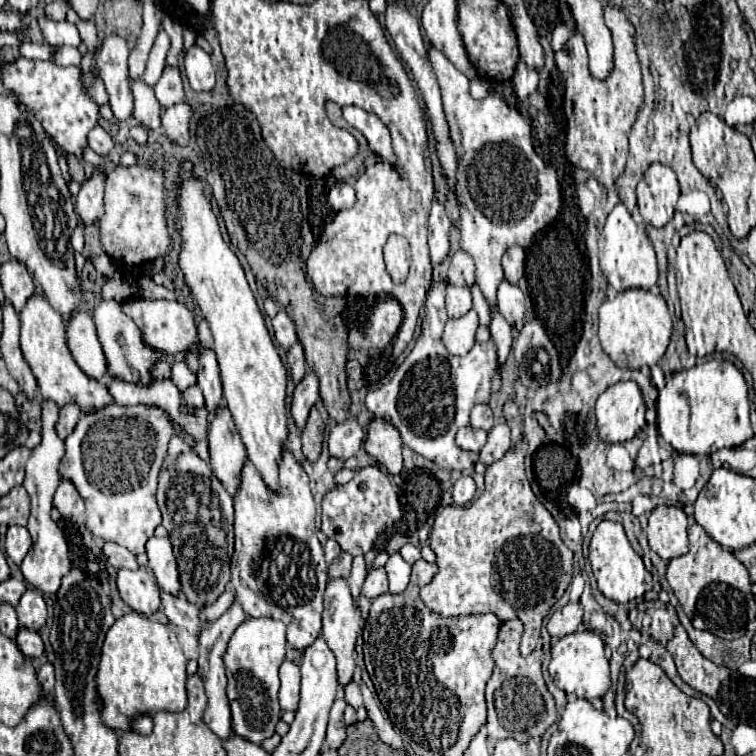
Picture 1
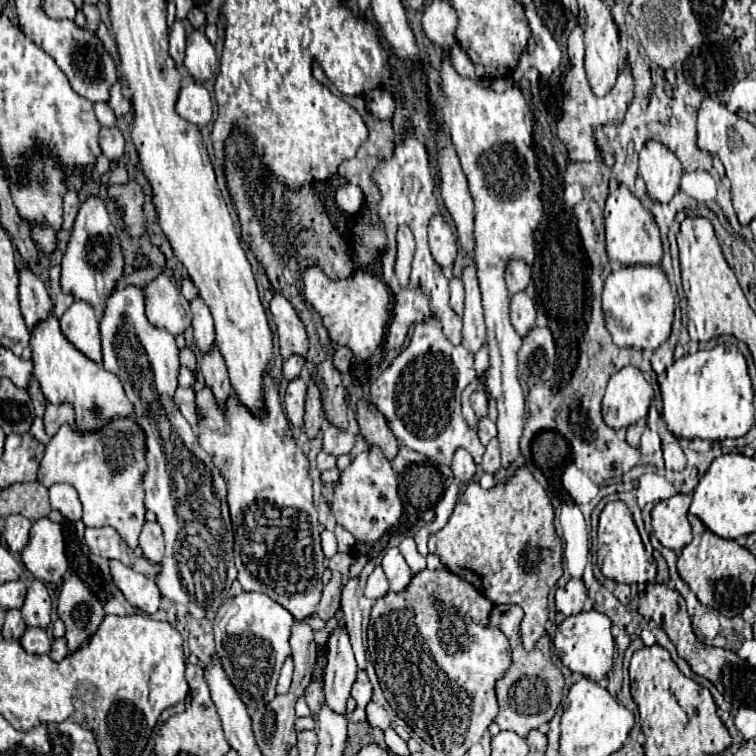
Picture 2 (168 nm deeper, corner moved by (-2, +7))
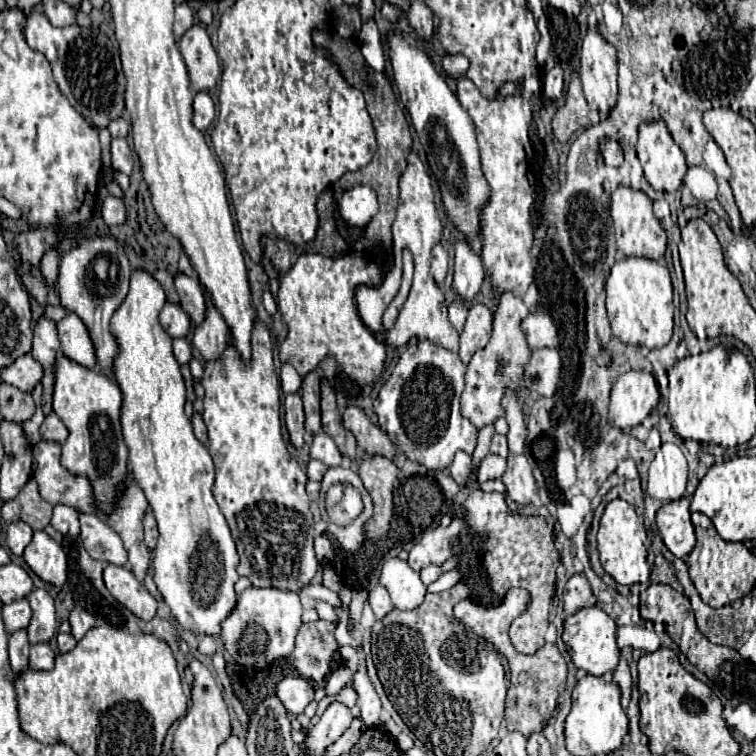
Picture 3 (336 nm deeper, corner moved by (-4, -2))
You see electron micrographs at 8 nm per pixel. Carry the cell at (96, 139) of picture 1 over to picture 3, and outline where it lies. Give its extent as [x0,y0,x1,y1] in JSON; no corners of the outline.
[110,138,134,174]

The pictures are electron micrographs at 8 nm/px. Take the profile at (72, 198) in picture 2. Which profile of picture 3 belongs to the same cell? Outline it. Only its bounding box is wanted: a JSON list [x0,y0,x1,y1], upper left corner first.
[40,246,60,286]

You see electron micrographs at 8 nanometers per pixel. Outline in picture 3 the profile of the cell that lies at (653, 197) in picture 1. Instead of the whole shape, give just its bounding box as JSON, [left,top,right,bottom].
[638,120,688,192]

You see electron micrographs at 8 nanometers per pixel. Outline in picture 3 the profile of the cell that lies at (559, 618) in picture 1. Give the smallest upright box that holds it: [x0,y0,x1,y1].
[562,574,594,614]

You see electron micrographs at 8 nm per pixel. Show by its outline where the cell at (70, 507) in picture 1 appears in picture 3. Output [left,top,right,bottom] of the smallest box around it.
[52,504,80,536]

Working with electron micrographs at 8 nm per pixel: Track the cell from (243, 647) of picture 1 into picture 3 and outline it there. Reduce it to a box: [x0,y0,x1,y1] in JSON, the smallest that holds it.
[220,588,302,672]

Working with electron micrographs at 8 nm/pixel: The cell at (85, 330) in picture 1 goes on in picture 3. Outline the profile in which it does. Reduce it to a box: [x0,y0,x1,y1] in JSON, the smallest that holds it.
[58,312,98,368]

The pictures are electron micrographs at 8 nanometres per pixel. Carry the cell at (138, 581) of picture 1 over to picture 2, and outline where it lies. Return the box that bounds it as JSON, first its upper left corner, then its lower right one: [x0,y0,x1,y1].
[110,561,160,613]

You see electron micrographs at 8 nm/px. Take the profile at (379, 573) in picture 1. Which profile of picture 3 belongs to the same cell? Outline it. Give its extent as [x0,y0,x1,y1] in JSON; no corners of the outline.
[368,584,394,618]

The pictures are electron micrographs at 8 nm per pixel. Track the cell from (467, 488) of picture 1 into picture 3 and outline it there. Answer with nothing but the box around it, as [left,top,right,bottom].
[450,452,472,486]

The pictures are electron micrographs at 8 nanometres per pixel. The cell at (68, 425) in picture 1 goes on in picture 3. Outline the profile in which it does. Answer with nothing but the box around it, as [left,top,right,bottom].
[40,412,68,444]

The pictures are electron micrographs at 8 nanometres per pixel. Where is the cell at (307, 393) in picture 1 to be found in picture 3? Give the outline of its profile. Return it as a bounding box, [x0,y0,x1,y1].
[284,394,304,448]

